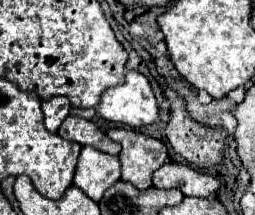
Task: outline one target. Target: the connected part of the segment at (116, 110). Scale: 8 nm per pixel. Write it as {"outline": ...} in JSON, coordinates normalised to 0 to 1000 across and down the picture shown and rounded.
{"outline":[[[502,326],[471,400],[439,400],[400,437],[376,493],[384,530],[431,567],[494,586],[580,586],[620,558],[620,474],[580,363],[549,335]]]}

